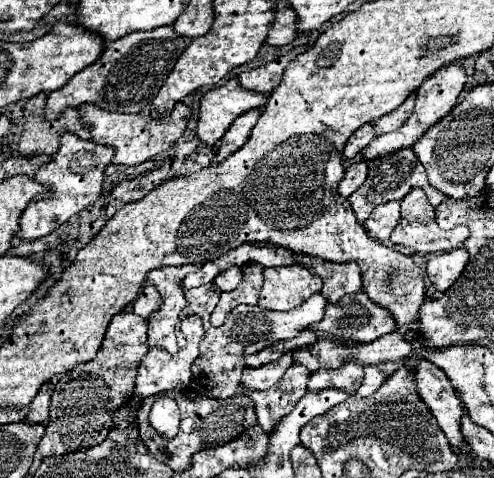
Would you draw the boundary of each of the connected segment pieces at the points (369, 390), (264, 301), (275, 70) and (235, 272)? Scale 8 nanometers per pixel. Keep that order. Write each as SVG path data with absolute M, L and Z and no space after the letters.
M370 365L370 367L366 367L364 383L360 385L358 393L354 393L354 395L358 395L358 397L368 397L368 395L372 395L386 379L388 379L388 373L384 373L384 371L382 371L380 367L376 367L376 365Z
M302 265L270 267L264 269L264 285L258 305L272 311L290 311L302 305L320 289L322 281L318 277L312 277L312 273Z
M306 45L294 47L292 51L288 51L286 55L270 61L270 63L264 65L264 67L256 67L256 69L250 69L250 71L246 71L246 73L240 73L238 79L240 79L240 83L242 83L244 87L248 87L248 89L254 89L254 91L260 91L260 93L270 93L270 91L274 91L274 89L280 85L282 73L284 73L286 65L288 65L298 53L302 53L304 49L306 49Z
M230 267L214 279L214 283L218 285L220 291L232 291L234 285L238 285L240 281L242 281L242 269L240 267Z

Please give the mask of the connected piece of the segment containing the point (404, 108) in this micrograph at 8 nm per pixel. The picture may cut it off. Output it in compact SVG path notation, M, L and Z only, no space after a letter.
M412 93L398 109L394 109L392 113L388 113L388 115L380 117L378 121L374 121L374 131L376 131L378 135L382 135L382 133L390 133L390 131L400 129L400 127L406 123L406 119L412 115L414 97L416 97L416 95Z

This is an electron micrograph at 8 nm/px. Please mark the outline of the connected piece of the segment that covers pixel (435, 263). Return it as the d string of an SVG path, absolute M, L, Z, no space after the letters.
M456 249L450 253L436 253L428 261L428 277L436 285L438 291L448 291L454 281L462 275L464 267L468 265L468 251L466 249Z

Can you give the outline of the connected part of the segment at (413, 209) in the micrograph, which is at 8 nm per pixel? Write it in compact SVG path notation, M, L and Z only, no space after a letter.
M412 189L412 193L402 199L400 225L392 231L390 241L420 253L436 253L454 249L468 237L468 233L468 227L458 227L458 231L442 231L436 223L428 197L422 189Z

